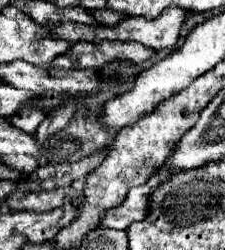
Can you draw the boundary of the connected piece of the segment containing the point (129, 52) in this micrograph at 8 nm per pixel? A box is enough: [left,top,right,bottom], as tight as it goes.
[51,40,153,68]

